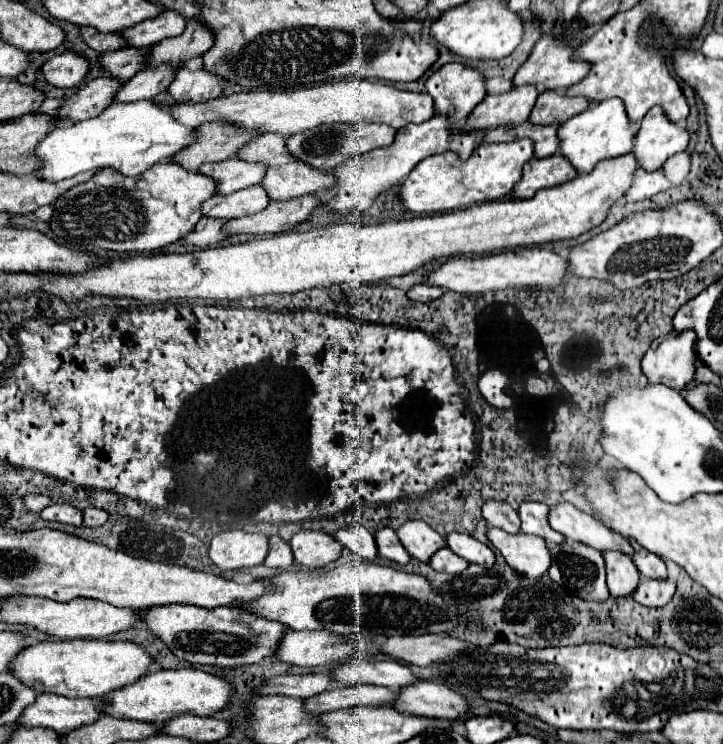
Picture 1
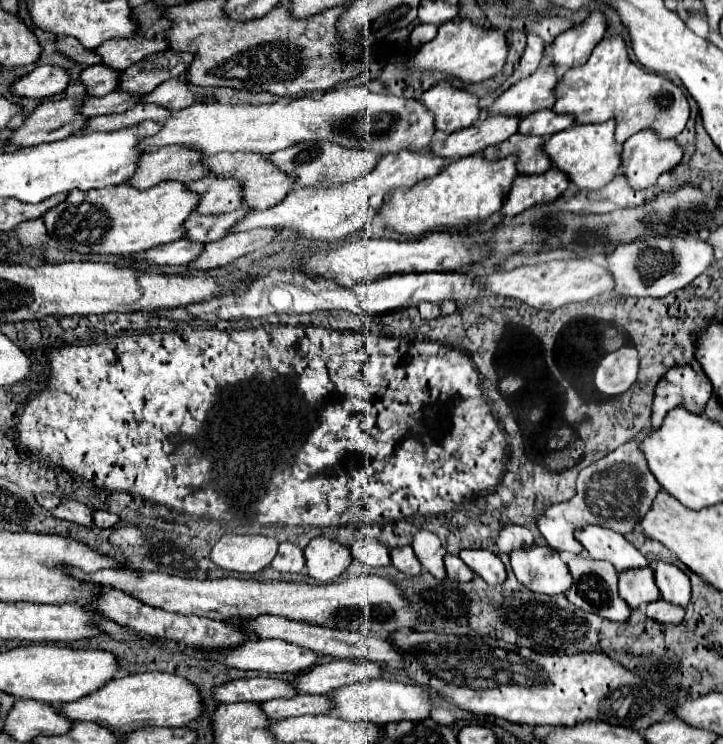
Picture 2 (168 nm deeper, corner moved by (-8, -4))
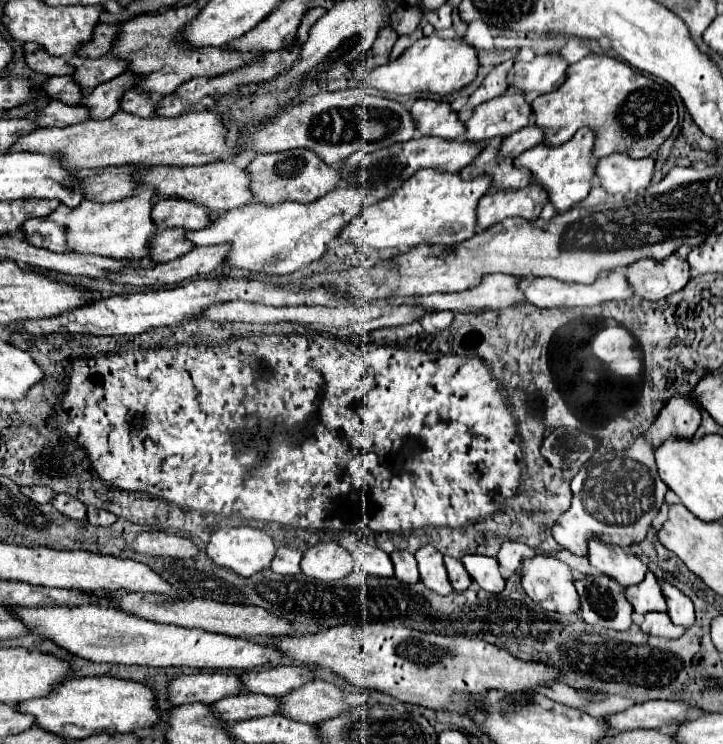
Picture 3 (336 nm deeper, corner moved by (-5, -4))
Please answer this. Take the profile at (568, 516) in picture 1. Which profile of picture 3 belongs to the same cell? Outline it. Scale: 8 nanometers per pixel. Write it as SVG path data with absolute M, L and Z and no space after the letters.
M592 539L588 545L588 557L590 557L590 565L600 575L608 575L616 579L622 587L638 585L648 571L648 567L628 549L604 545L596 539Z

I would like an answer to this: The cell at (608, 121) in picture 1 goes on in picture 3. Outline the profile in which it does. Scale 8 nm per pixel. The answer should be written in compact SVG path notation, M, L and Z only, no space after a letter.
M582 127L570 141L558 147L548 147L540 143L524 151L520 157L514 159L514 167L528 169L532 173L532 183L540 185L548 193L548 201L554 205L556 213L564 213L574 203L586 199L586 195L590 193L590 179L594 177L594 167L590 163L592 145L594 145L594 133Z

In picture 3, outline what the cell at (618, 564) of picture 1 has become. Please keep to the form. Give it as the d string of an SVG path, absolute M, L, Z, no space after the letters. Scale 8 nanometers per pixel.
M650 571L646 573L646 579L640 585L632 585L626 589L626 599L632 603L634 611L642 615L650 611L668 611L660 583Z

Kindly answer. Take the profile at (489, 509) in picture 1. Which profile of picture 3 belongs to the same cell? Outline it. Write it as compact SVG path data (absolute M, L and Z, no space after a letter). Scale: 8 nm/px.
M514 541L504 543L500 553L498 553L498 563L500 563L502 577L506 579L506 577L512 577L512 575L520 573L522 561L532 559L534 555L536 555L536 551L530 549L528 545L524 545L524 543L514 543Z

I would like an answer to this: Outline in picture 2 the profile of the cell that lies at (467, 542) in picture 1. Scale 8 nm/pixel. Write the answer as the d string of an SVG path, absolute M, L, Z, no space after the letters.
M463 549L459 557L489 585L497 585L505 581L505 565L503 561L493 553L485 549Z

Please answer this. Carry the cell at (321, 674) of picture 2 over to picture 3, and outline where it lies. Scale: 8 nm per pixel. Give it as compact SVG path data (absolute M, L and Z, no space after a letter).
M280 665L280 667L262 669L262 671L254 669L238 675L238 679L242 681L242 687L246 691L280 697L282 693L298 689L300 685L312 681L314 677L304 665Z

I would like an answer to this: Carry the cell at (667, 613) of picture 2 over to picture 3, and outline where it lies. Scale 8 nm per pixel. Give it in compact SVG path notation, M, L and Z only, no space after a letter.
M666 613L644 615L644 623L640 627L644 633L650 633L654 637L664 637L664 639L678 639L684 635L684 627L674 625Z

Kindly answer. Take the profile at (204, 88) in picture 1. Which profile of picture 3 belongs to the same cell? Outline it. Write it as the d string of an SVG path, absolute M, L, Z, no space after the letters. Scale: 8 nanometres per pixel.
M130 89L122 97L122 111L132 113L136 117L152 117L154 115L154 101L146 93L138 93L136 89Z

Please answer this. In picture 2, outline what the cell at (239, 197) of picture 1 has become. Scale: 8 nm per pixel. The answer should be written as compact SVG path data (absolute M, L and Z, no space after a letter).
M243 205L231 213L219 213L219 215L191 213L185 221L187 237L193 241L199 241L199 243L217 241L217 239L225 237L227 233L231 233L231 225L235 225L235 221L243 221L243 217L247 213L251 213L251 209L247 205Z

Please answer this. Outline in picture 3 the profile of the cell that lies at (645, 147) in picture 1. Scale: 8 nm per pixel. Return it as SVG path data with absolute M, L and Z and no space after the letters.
M622 153L604 157L596 163L598 185L610 195L626 195L630 191L642 191L650 185L654 173L654 159L630 159Z

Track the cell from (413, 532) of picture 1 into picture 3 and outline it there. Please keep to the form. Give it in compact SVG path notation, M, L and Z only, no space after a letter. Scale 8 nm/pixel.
M426 545L426 547L418 549L414 557L418 561L420 581L428 589L432 589L434 593L440 593L440 595L450 595L454 591L450 585L450 579L448 579L440 551L436 551L432 545Z

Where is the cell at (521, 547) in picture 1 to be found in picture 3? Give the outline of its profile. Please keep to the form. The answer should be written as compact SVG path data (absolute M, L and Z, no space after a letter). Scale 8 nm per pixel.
M536 555L524 561L522 587L534 603L550 613L572 615L580 611L580 597L574 587L572 571L556 557Z

